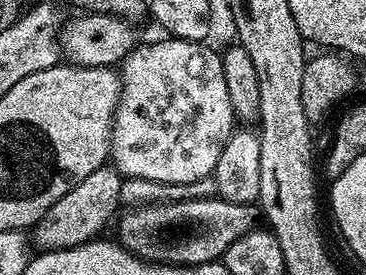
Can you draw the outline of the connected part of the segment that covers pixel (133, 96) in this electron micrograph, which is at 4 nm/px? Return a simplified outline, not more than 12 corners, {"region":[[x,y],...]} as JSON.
{"region":[[203,42],[121,65],[110,159],[124,177],[208,179],[237,117]]}

